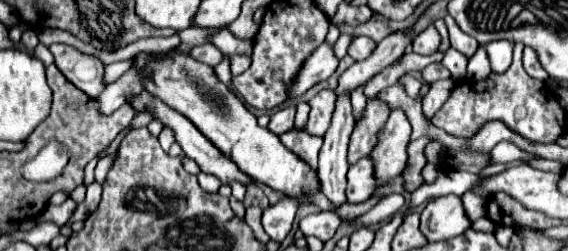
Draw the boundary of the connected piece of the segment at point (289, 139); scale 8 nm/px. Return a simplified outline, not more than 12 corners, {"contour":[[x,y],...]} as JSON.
{"contour":[[300,130],[280,136],[310,168],[318,168],[320,138]]}

